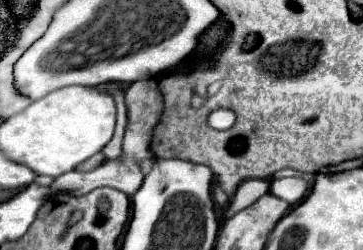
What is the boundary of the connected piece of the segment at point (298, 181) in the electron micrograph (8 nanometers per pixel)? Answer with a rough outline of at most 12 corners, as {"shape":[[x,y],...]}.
{"shape":[[303,177],[271,181],[271,193],[291,205],[301,201],[309,183]]}

